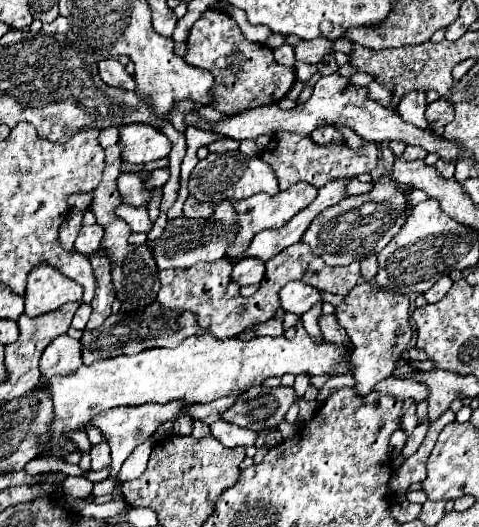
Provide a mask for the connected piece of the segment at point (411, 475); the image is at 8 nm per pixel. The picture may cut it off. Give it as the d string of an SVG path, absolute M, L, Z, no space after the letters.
M448 409L438 421L430 423L428 433L426 433L420 449L412 457L408 457L404 461L404 465L392 475L392 479L390 479L390 493L404 495L412 483L418 483L418 481L426 479L426 461L428 461L428 455L430 455L430 451L432 451L432 447L436 443L436 437L454 419L456 419L456 413Z

